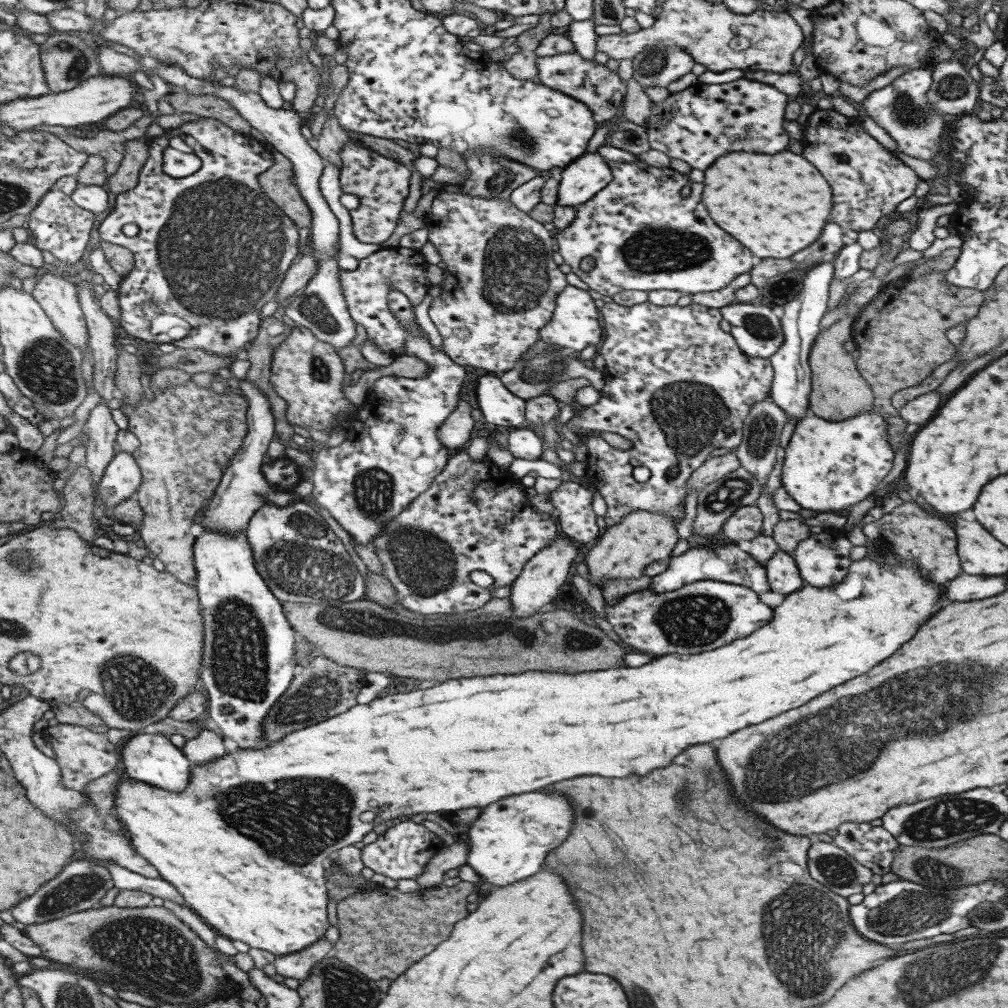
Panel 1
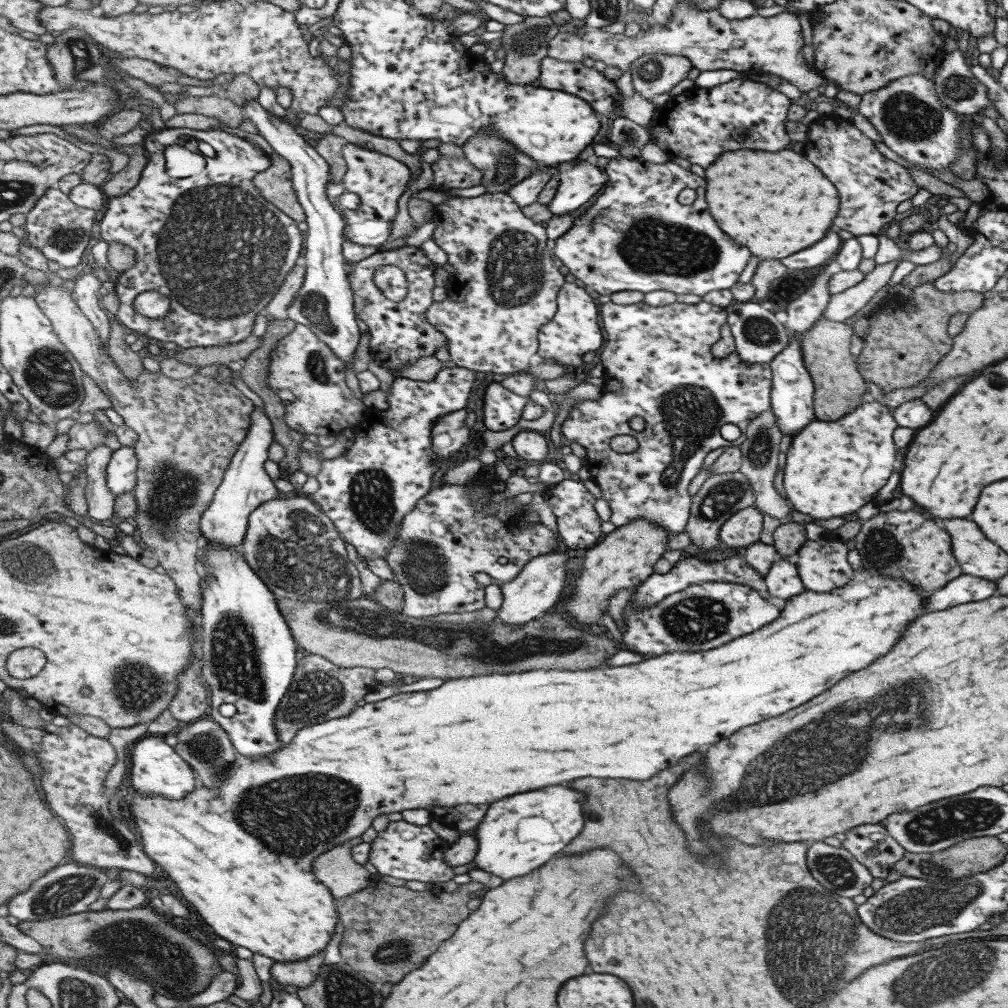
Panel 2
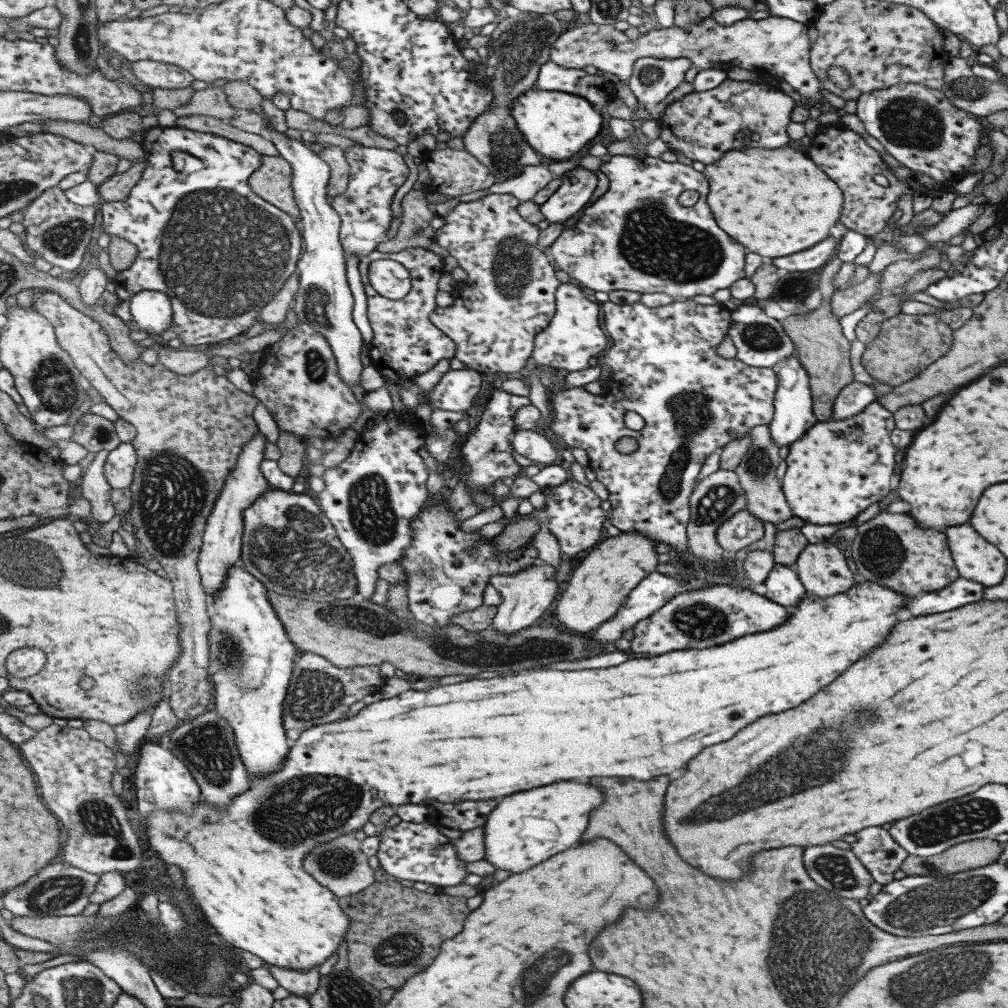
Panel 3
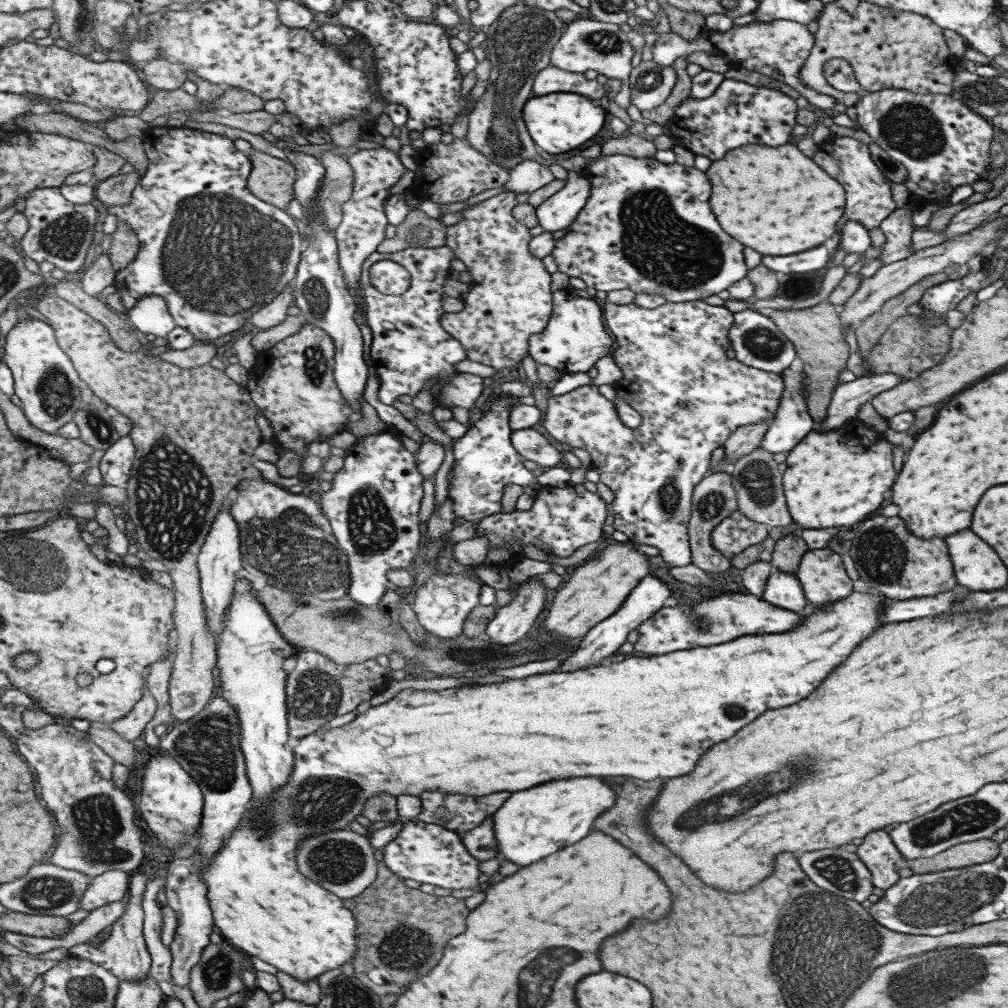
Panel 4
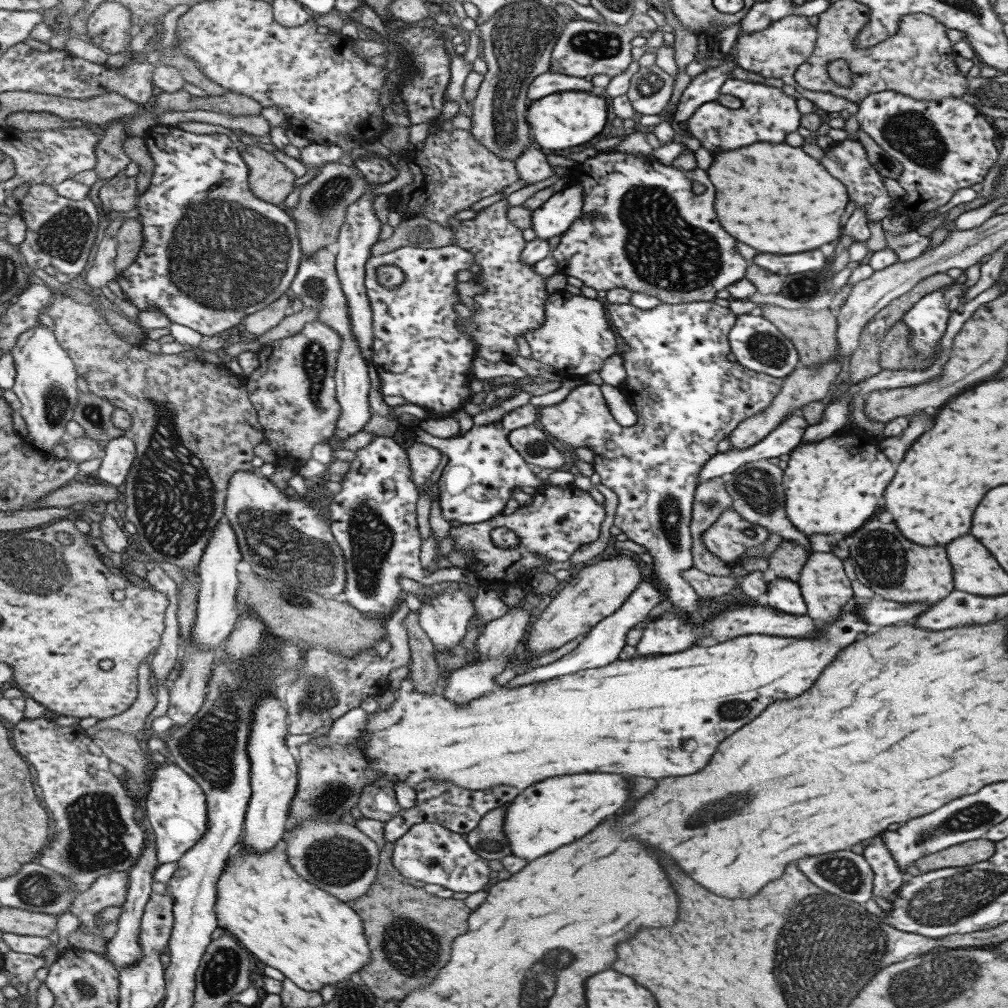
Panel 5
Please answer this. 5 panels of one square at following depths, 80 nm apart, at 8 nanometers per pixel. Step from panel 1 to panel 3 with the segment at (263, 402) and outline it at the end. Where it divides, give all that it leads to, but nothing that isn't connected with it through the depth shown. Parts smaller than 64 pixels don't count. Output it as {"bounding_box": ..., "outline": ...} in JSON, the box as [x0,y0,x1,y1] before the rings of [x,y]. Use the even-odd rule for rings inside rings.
{"bounding_box":[198,434,271,598],"outline":[[[255,434],[243,445],[242,451],[237,455],[235,466],[227,473],[219,498],[213,503],[207,515],[202,543],[198,552],[198,573],[204,593],[213,598],[220,589],[226,575],[226,570],[231,565],[239,564],[240,545],[242,537],[243,519],[242,510],[253,504],[257,496],[263,495],[271,489],[267,480],[259,471],[259,462],[263,460],[263,446],[266,440],[263,434]]]}

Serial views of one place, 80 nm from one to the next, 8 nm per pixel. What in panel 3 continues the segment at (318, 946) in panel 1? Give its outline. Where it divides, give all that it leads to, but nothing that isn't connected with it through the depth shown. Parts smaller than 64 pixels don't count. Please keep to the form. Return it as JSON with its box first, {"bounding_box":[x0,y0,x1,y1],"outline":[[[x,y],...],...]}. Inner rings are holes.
{"bounding_box":[268,966,320,998],"outline":[[[269,966],[268,970],[278,986],[288,990],[291,995],[303,998],[305,995],[315,992],[320,980],[318,968],[311,968],[309,972],[299,972],[299,970]]]}

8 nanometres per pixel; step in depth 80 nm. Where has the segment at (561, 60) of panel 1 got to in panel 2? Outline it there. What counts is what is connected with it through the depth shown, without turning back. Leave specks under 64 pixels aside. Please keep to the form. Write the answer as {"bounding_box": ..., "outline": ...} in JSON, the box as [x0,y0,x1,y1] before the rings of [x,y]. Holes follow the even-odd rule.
{"bounding_box":[535,55,623,118],"outline":[[[545,55],[540,60],[539,74],[535,84],[547,90],[560,90],[567,94],[573,94],[577,98],[583,98],[594,112],[605,114],[605,116],[608,114],[611,118],[611,110],[617,109],[622,104],[623,97],[615,87],[615,82],[605,78],[602,72],[593,67],[585,67],[581,62],[555,60]]]}

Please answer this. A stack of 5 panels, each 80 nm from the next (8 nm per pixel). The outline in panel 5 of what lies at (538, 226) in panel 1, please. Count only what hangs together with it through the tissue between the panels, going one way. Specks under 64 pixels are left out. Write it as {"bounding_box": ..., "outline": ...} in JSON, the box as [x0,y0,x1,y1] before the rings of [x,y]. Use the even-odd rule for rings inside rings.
{"bounding_box":[453,196,548,362],"outline":[[[505,196],[487,207],[481,208],[476,215],[462,220],[453,230],[453,244],[466,250],[472,256],[472,263],[479,266],[476,272],[482,279],[485,290],[472,297],[474,308],[469,321],[456,320],[458,330],[468,334],[474,342],[475,356],[489,362],[511,362],[517,356],[516,336],[541,326],[544,321],[544,304],[548,293],[545,291],[546,277],[533,271],[520,259],[521,248],[525,241],[521,231],[506,217],[507,201]]]}

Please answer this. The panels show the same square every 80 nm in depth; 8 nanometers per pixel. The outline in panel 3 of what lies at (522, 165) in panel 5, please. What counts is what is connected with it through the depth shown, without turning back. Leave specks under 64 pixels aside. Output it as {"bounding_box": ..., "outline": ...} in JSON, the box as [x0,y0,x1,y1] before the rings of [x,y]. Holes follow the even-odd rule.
{"bounding_box":[486,165,552,203],"outline":[[[541,165],[525,166],[522,172],[513,178],[495,183],[486,188],[487,193],[507,193],[514,196],[519,203],[531,201],[533,195],[541,190],[550,180],[552,174]]]}

